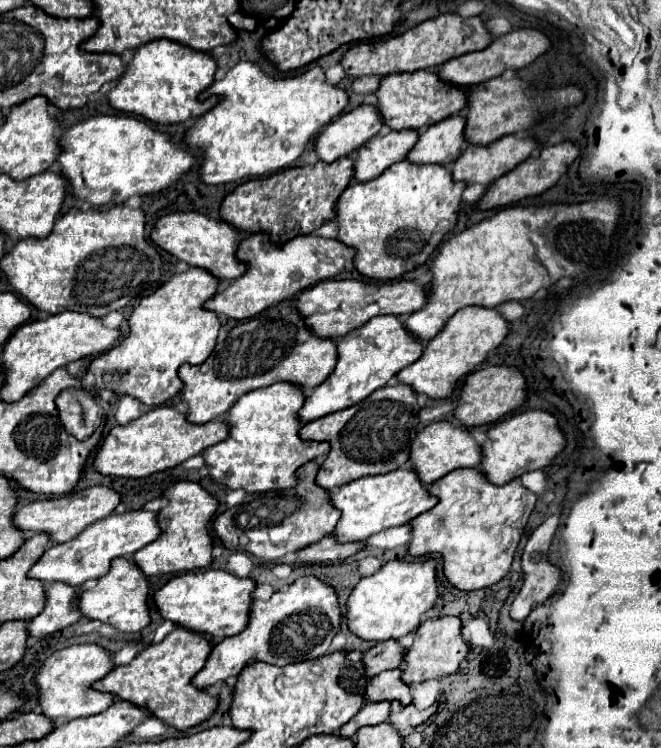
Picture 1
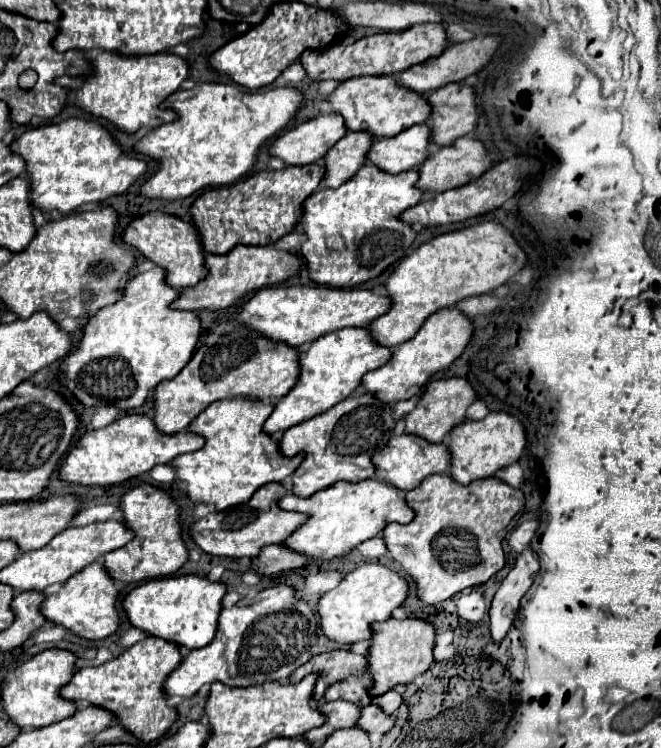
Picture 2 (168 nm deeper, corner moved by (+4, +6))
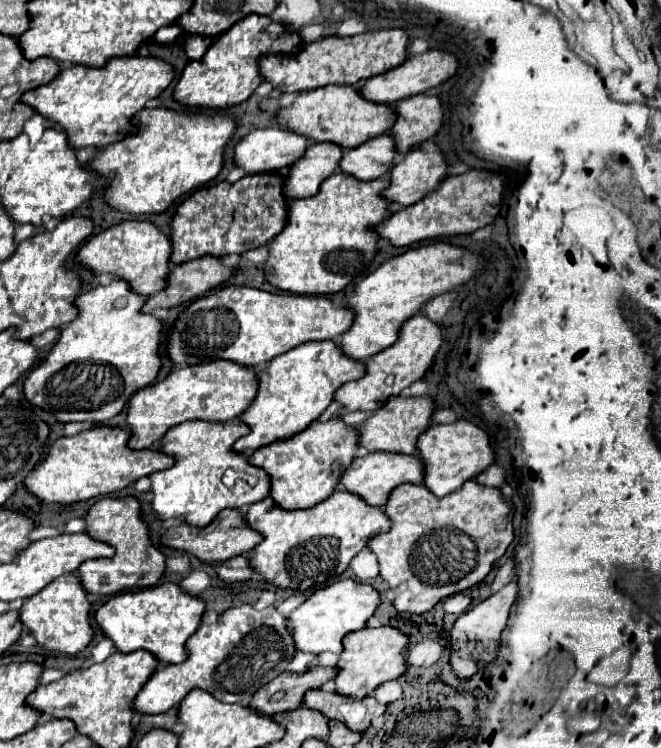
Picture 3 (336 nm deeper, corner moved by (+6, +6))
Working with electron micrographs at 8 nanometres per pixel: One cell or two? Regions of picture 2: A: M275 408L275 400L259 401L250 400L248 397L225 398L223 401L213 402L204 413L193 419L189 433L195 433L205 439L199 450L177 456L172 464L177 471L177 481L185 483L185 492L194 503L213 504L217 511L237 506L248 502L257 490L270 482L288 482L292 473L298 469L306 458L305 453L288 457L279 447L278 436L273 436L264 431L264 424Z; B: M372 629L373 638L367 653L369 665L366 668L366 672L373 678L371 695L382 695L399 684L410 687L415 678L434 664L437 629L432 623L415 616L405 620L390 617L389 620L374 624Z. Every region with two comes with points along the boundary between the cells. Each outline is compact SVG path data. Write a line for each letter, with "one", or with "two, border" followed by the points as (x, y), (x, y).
A: one
B: one

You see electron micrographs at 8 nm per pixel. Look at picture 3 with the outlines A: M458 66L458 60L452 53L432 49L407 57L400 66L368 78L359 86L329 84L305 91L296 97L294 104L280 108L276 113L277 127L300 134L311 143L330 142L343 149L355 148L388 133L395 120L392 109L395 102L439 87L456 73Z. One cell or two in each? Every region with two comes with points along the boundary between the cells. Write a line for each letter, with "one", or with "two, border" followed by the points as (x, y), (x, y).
A: two, border (358, 86), (359, 92), (366, 99), (391, 106)

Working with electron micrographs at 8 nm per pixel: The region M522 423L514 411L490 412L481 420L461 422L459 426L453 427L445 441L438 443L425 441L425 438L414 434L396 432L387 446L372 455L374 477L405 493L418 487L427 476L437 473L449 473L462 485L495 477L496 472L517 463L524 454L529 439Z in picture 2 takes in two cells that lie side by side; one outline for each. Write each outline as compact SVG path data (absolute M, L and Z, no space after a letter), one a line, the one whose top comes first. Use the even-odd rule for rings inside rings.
M514 411L490 412L481 420L468 420L453 427L445 443L450 453L449 474L456 482L467 485L473 480L495 477L510 464L520 460L529 444L526 428L520 417Z
M396 432L387 442L387 446L381 447L381 450L372 455L373 465L375 465L374 477L406 493L418 487L427 476L449 473L450 453L447 447L448 444L445 441L430 442L414 434Z

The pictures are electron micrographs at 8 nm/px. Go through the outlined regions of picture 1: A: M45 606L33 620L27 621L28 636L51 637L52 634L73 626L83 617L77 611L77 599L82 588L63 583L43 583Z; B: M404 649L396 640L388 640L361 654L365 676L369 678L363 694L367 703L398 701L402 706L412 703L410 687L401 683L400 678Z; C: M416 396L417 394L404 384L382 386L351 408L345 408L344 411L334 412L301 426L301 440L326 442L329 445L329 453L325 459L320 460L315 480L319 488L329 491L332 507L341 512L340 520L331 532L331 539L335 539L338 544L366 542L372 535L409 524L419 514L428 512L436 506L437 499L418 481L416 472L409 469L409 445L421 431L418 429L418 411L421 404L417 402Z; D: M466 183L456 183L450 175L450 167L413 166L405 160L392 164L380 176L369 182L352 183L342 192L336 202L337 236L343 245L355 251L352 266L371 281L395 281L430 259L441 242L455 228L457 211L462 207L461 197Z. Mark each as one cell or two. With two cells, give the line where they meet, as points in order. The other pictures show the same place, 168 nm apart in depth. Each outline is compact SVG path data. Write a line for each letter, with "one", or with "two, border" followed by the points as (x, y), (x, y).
A: one
B: two, border (401, 669), (398, 667), (386, 669), (369, 679)
C: two, border (408, 467), (398, 468), (387, 473), (359, 477), (329, 491)
D: one

